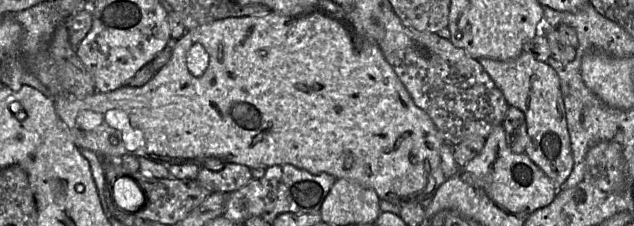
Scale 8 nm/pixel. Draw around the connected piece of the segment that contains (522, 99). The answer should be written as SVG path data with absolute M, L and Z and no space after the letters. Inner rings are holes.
M525 51L508 61L490 58L477 60L502 91L509 106L518 108L525 114L529 137L525 153L560 189L572 172L574 158L560 79L556 71L547 62L539 61Z

